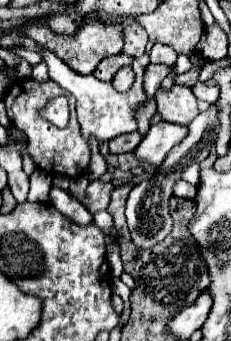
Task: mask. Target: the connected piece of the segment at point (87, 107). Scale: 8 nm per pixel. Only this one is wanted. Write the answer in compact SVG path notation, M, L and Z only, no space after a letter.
M41 48L39 56L49 68L49 78L77 98L77 120L79 120L79 126L81 126L81 134L87 142L89 142L89 138L95 138L97 142L107 142L115 136L137 130L137 122L133 118L133 106L139 106L145 100L145 92L143 92L143 86L141 86L141 76L143 76L145 66L149 64L149 50L145 50L143 56L135 58L135 84L133 84L131 90L127 90L123 94L113 90L111 82L97 80L93 74L81 76L81 74L73 72L65 62L61 62L55 54L51 54L45 48Z

